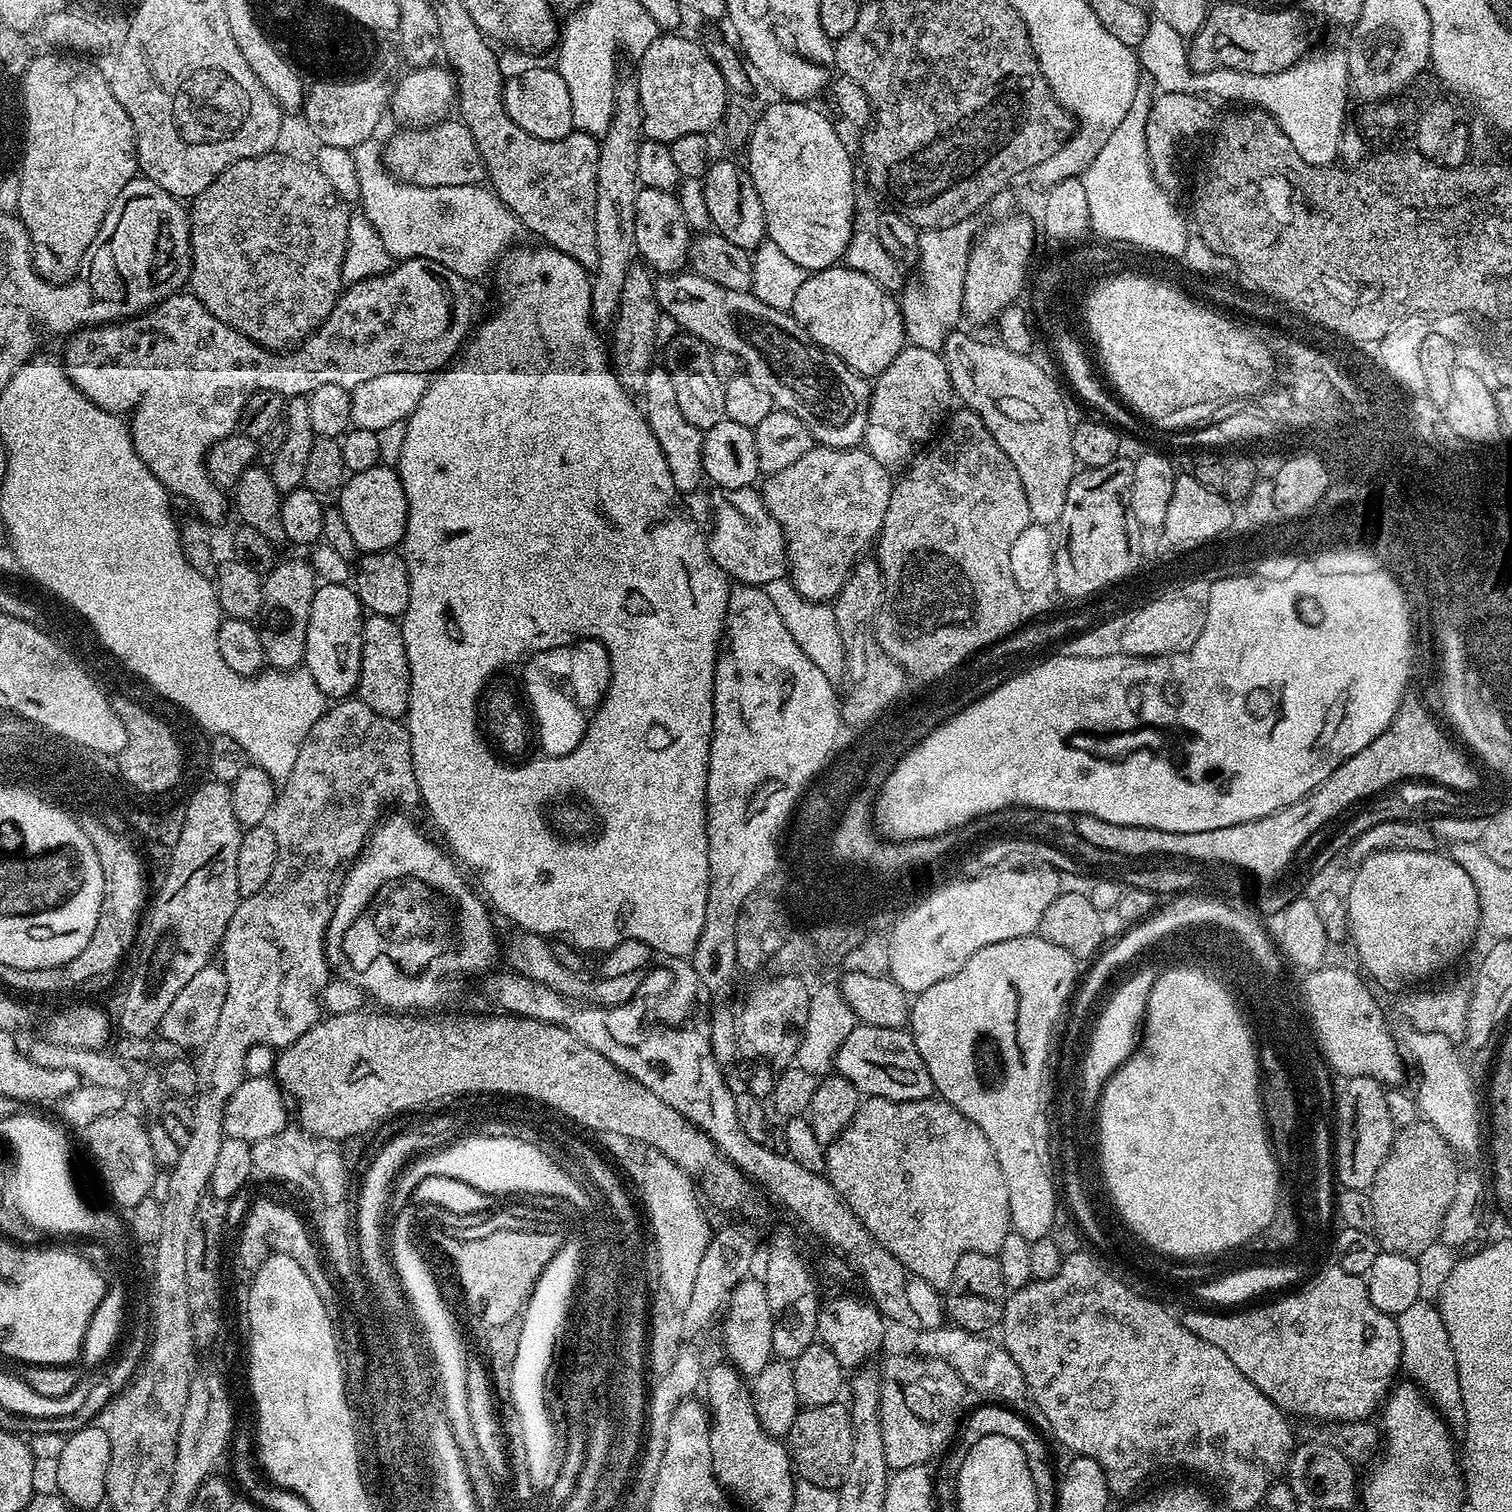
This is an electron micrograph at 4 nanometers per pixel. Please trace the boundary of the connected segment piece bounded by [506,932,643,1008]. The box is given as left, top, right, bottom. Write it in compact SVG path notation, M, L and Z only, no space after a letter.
M525 932L518 935L520 936L511 940L506 950L506 958L509 962L507 965L520 975L532 981L538 981L574 1002L584 1001L588 1004L594 1003L597 1007L613 1008L616 1005L628 1003L636 990L642 986L643 975L640 972L623 974L614 978L600 976L596 980L583 978L582 975L564 966L555 958L548 946L549 941L545 937Z

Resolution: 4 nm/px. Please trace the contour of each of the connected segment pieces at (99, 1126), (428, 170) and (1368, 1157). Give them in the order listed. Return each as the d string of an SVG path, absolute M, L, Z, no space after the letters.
M131 1110L105 1114L102 1118L94 1118L94 1122L83 1129L82 1136L88 1143L88 1152L100 1171L100 1180L109 1198L118 1207L131 1210L142 1202L142 1198L153 1195L158 1165L154 1149L150 1147L150 1134L145 1121L140 1121Z
M449 118L427 126L404 126L389 138L382 151L399 179L418 186L466 186L483 181L486 165L470 130L459 119Z
M1372 1077L1345 1079L1334 1096L1334 1176L1341 1189L1368 1190L1390 1152L1397 1129L1386 1108L1385 1085Z

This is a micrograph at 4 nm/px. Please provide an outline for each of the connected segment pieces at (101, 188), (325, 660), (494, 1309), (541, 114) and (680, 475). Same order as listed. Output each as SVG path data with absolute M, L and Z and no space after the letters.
M47 54L33 58L25 68L23 76L18 83L18 100L24 103L24 120L22 116L22 130L24 126L24 140L22 136L22 150L26 153L27 159L24 160L23 189L19 191L19 199L16 212L20 221L24 223L24 228L28 231L28 243L30 245L30 255L34 270L44 280L49 280L53 284L65 284L71 280L72 275L78 270L90 242L98 234L114 198L122 194L122 186L126 186L138 176L138 161L136 158L136 135L134 126L130 122L130 114L122 110L122 104L114 98L110 80L104 76L91 64L88 58L81 58L76 54Z
M321 583L310 606L310 626L306 626L306 654L303 667L318 682L318 690L326 698L348 698L357 691L362 666L362 626L366 609L356 596L355 587L344 584Z
M517 1226L470 1241L444 1234L440 1237L439 1249L452 1259L455 1274L464 1276L470 1306L483 1313L488 1321L502 1325L513 1314L525 1311L524 1303L533 1295L536 1279L542 1273L545 1262L558 1254L559 1244L560 1236L550 1230L527 1232L523 1226Z
M555 67L528 68L517 76L509 75L504 82L504 105L506 114L510 114L526 134L534 134L534 138L561 140L574 130L569 87Z
M654 366L648 371L646 390L642 394L642 411L654 438L658 438L658 446L662 446L662 454L666 454L666 466L670 470L670 478L674 478L674 486L682 494L698 491L700 483L705 483L706 480L702 466L704 432L694 426L694 422L686 422L686 417L678 406L674 378L670 376L667 368Z

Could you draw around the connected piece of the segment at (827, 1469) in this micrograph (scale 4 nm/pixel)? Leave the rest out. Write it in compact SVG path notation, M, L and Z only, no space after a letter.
M837 1402L826 1406L804 1406L794 1418L794 1426L790 1426L786 1437L786 1447L792 1458L795 1475L806 1482L814 1482L819 1488L839 1489L846 1478L846 1470L850 1470L850 1454L854 1454L854 1434L852 1433L852 1413L843 1403Z

